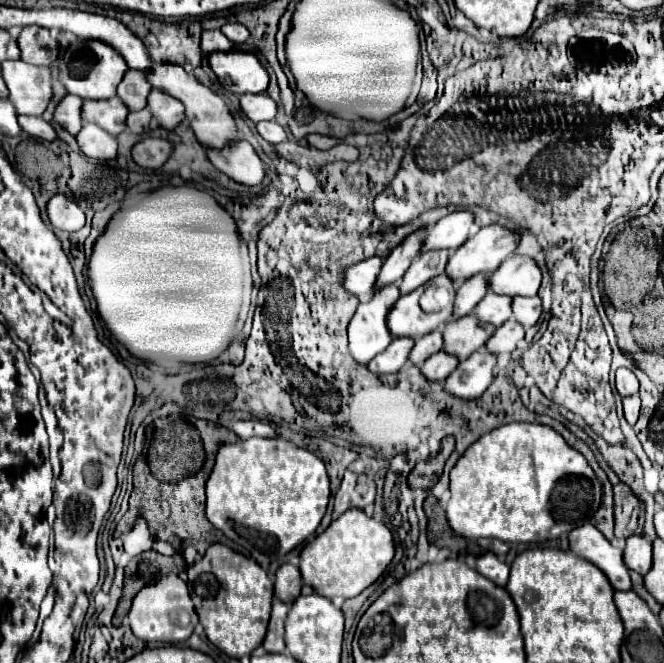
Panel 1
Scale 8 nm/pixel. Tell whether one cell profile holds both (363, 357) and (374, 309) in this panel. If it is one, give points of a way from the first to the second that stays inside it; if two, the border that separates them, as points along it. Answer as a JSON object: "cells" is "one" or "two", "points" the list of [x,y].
{"cells":"one","points":[[364,333]]}

